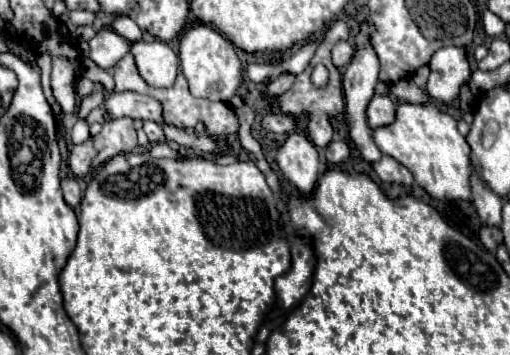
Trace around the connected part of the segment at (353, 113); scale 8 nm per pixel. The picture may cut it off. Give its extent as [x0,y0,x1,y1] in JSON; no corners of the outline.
[343,20,383,162]

